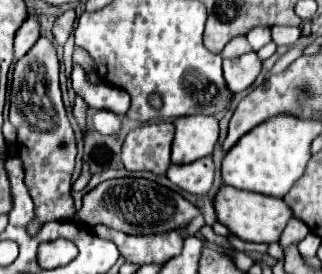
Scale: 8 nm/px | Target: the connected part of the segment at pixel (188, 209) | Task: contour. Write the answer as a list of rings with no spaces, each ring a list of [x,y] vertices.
[[[118,178],[98,184],[84,196],[84,206],[78,212],[78,220],[88,228],[106,224],[126,234],[160,234],[188,224],[198,214],[200,210],[194,204],[166,186],[144,178]]]

